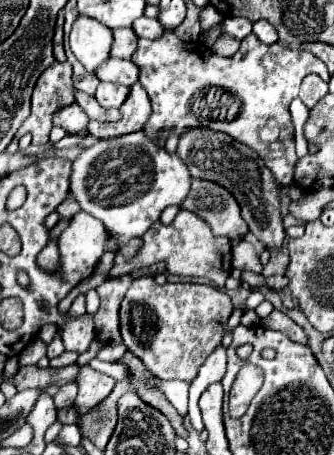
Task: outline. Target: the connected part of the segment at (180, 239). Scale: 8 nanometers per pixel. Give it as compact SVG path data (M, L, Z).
M180 210L174 218L174 222L170 226L164 226L160 220L154 222L148 232L142 236L144 246L138 252L138 256L134 256L132 260L127 260L122 254L116 256L114 268L112 272L101 274L94 272L91 276L79 283L71 292L60 301L58 310L64 314L70 308L76 296L85 294L90 289L96 289L102 282L108 278L116 278L122 274L130 274L132 270L142 269L154 263L164 262L166 270L172 274L180 274L180 276L202 276L212 280L218 288L224 288L226 278L230 276L230 240L228 238L218 238L210 232L208 224L204 220L200 220L196 214L188 212L188 210Z

